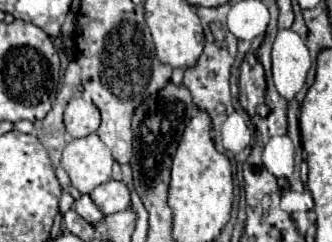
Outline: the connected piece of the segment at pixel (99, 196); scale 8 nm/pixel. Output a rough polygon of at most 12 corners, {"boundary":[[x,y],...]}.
{"boundary":[[105,182],[91,192],[103,214],[129,208],[129,188]]}

